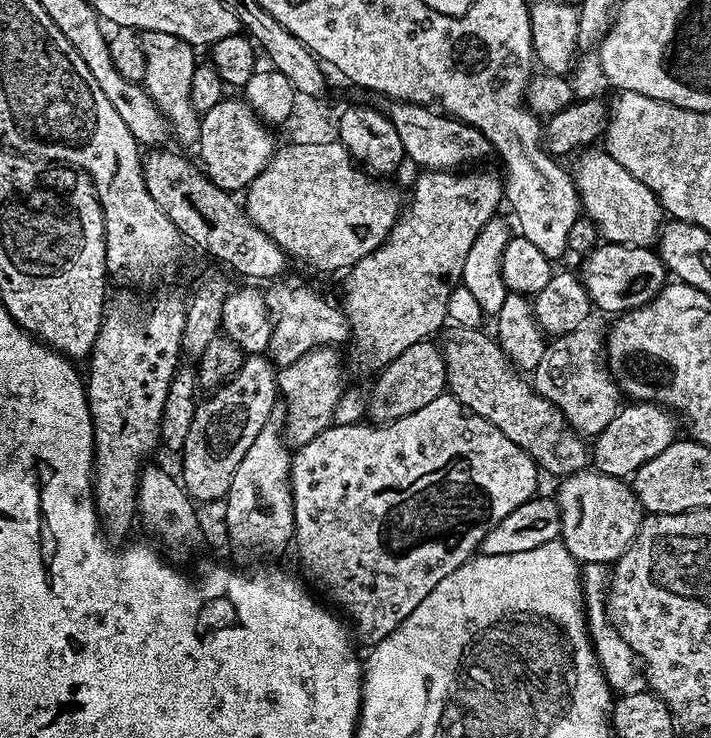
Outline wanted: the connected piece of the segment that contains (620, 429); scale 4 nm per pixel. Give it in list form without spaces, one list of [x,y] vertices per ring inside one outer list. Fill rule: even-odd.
[[[628,402],[617,412],[616,417],[594,438],[590,448],[590,460],[595,471],[621,478],[631,477],[650,458],[662,454],[678,438],[677,417],[659,404]]]

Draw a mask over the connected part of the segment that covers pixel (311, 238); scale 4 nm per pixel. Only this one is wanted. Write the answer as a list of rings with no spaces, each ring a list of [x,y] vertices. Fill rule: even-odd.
[[[339,140],[317,145],[288,142],[277,147],[270,162],[250,182],[242,196],[248,217],[284,252],[285,257],[301,260],[322,272],[340,272],[373,252],[390,234],[402,211],[400,192],[387,179],[369,174]]]

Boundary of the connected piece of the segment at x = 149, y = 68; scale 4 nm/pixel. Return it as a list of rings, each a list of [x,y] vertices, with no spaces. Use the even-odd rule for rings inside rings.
[[[146,32],[142,39],[146,58],[146,74],[142,81],[144,87],[168,121],[171,135],[177,136],[184,144],[199,145],[201,113],[196,111],[191,98],[192,83],[198,67],[197,49],[182,38],[174,38],[174,34]]]

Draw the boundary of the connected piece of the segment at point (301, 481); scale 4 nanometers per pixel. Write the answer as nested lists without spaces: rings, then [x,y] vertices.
[[[450,394],[434,398],[434,402],[422,406],[422,410],[406,414],[406,418],[398,418],[389,424],[363,423],[327,428],[322,434],[310,438],[310,442],[299,445],[292,458],[292,473],[288,475],[288,480],[292,484],[296,523],[294,549],[300,555],[300,564],[324,587],[325,594],[329,596],[327,599],[346,617],[355,639],[361,645],[364,643],[365,646],[371,646],[389,636],[412,613],[414,606],[418,606],[418,602],[422,602],[422,598],[426,598],[426,594],[430,594],[430,590],[442,582],[442,578],[454,574],[454,570],[473,559],[482,538],[486,538],[486,534],[490,534],[490,530],[494,530],[494,526],[498,526],[498,522],[502,522],[510,510],[518,510],[518,506],[537,495],[538,465],[530,454],[526,454],[526,450],[510,442],[510,438],[506,438],[498,426],[486,422],[486,418],[478,418],[478,414],[459,404]]]

